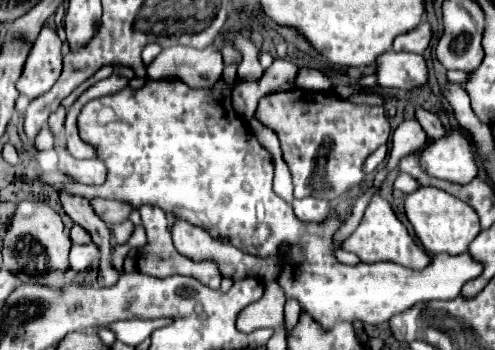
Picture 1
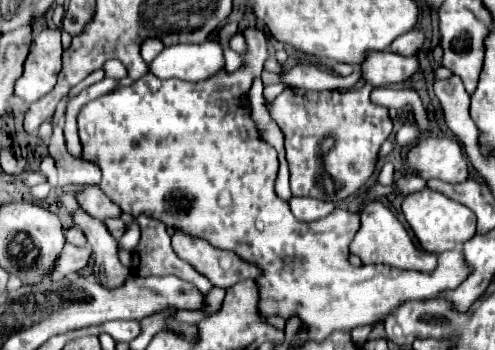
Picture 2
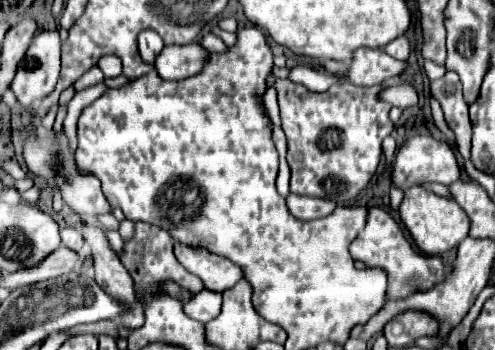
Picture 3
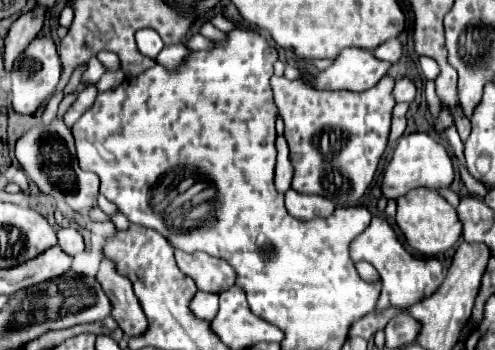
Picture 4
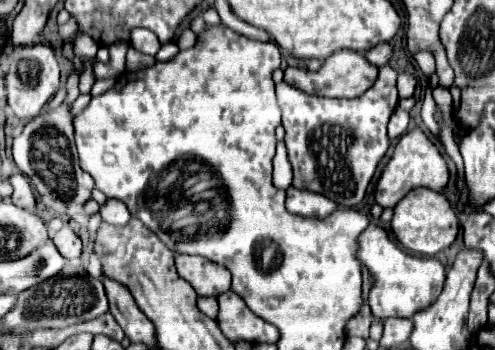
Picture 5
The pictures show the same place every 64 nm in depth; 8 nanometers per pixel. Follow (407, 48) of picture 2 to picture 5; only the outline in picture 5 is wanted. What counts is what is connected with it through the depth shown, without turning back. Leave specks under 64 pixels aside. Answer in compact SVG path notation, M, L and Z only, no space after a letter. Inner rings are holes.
M378 44L378 46L370 48L370 50L366 50L364 52L364 58L380 68L380 66L384 66L390 60L390 52L392 52L392 46L390 44Z

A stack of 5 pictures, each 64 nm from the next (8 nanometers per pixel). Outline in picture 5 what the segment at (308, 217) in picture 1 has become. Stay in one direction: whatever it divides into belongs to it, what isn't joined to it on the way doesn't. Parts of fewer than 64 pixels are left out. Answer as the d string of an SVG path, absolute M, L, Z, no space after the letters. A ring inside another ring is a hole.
M290 186L286 190L286 194L288 194L286 208L292 214L324 218L324 216L328 216L336 210L336 204L332 204L332 200L328 200L326 196L320 196L316 192L304 192L304 190L298 190L298 188Z

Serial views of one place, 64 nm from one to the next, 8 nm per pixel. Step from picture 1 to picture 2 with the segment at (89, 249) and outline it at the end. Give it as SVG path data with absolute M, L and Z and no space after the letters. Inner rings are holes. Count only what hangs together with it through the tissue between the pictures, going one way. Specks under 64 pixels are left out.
M72 244L64 246L64 252L60 252L60 256L56 258L56 264L52 266L52 276L68 276L78 272L80 268L84 268L88 264L90 252L86 248L76 248Z

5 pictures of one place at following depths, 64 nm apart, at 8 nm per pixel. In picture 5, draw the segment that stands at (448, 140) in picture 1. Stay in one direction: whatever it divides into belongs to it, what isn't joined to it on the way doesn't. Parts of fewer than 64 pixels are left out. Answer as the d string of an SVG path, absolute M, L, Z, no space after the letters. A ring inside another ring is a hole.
M414 128L406 132L396 144L390 162L382 170L374 198L376 198L376 204L380 204L382 208L394 208L396 202L402 196L406 196L406 192L410 192L412 188L426 186L432 190L442 190L446 184L448 184L448 166L440 148L420 128Z

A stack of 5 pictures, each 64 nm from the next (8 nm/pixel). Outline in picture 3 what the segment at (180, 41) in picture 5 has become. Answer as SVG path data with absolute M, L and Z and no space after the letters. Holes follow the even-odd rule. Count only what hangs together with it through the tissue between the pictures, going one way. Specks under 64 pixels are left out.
M204 32L204 36L200 38L200 42L198 42L198 44L204 44L204 48L208 48L208 52L226 50L226 44L224 44L220 38L216 38L214 34L210 34L210 32Z

